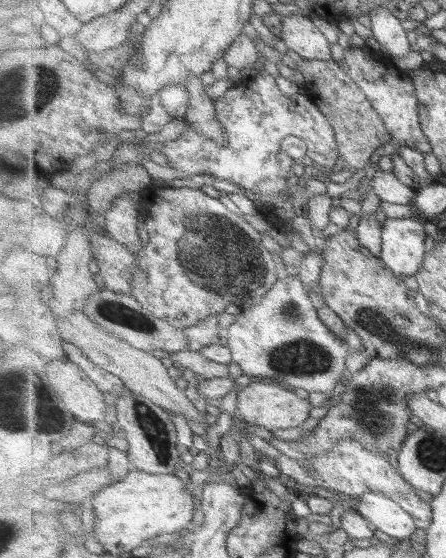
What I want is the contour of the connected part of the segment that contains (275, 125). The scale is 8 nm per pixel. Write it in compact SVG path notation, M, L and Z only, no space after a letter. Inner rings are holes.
M267 73L259 74L257 78L243 82L242 87L235 86L231 90L228 90L224 97L218 99L216 106L219 119L222 121L224 129L226 129L226 135L228 135L228 144L221 144L208 138L208 136L200 135L198 130L190 127L176 140L163 143L152 142L148 146L144 145L144 147L136 147L136 145L128 142L117 142L117 150L111 160L112 166L110 169L97 172L92 168L88 173L84 173L83 175L72 169L64 170L56 173L51 180L47 181L61 190L85 197L86 191L90 191L96 180L103 179L105 175L109 175L115 169L121 169L126 165L142 165L142 158L150 158L150 153L158 151L166 156L170 167L179 170L179 172L184 172L184 174L190 177L194 176L200 179L204 174L210 174L218 180L236 183L245 191L259 195L256 203L262 202L268 211L274 211L272 219L274 229L280 229L284 225L291 226L293 223L292 219L298 215L294 210L293 199L288 194L290 193L288 191L288 178L292 178L294 185L305 183L305 187L308 188L309 183L312 183L321 172L330 172L338 165L338 159L340 159L341 154L339 153L339 145L336 139L336 129L332 127L331 119L328 119L328 116L315 103L312 96L302 93L298 93L294 97L285 95L284 91L280 90L279 80L276 78L276 75L269 75ZM288 135L294 135L306 142L308 147L307 155L318 166L307 167L304 163L295 164L295 160L282 149L282 143L284 143L284 139Z

